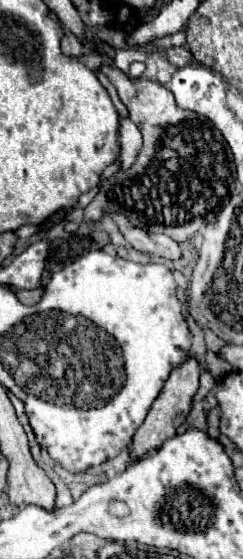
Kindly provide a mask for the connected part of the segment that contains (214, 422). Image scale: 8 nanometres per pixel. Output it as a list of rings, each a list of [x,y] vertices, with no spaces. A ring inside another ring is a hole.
[[[218,408],[210,410],[210,414],[208,414],[208,434],[212,438],[220,436],[220,410]]]

